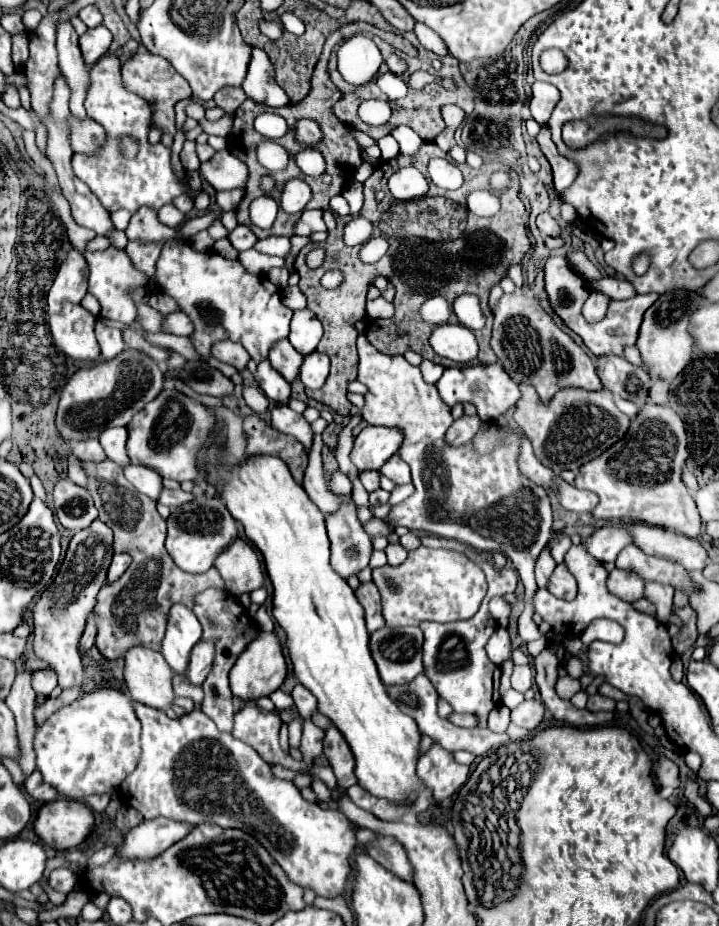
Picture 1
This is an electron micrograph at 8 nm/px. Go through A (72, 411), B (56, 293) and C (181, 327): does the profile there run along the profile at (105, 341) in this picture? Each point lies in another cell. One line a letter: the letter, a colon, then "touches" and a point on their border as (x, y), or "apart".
A: touches (114, 357)
B: apart
C: apart

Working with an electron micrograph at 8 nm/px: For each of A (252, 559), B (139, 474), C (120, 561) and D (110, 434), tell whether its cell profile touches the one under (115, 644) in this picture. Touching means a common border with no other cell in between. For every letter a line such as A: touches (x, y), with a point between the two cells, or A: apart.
A: touches (220, 576)
B: touches (134, 486)
C: touches (126, 569)
D: touches (114, 462)

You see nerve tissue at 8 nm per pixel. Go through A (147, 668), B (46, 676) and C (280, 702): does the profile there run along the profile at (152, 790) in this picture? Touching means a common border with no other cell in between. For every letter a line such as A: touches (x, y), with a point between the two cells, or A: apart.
A: touches (149, 706)
B: apart
C: apart

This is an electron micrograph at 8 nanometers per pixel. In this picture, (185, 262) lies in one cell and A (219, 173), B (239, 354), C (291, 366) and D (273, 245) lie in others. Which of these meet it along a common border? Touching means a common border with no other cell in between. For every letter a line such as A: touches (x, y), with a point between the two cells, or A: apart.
A: apart
B: touches (233, 341)
C: touches (273, 344)
D: apart

